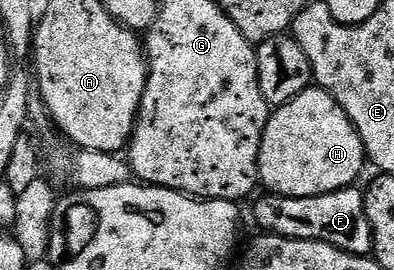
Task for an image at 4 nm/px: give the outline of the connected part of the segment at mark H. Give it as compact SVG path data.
M308 88L268 117L259 141L258 181L284 198L332 194L352 185L365 167L359 134L328 90Z

